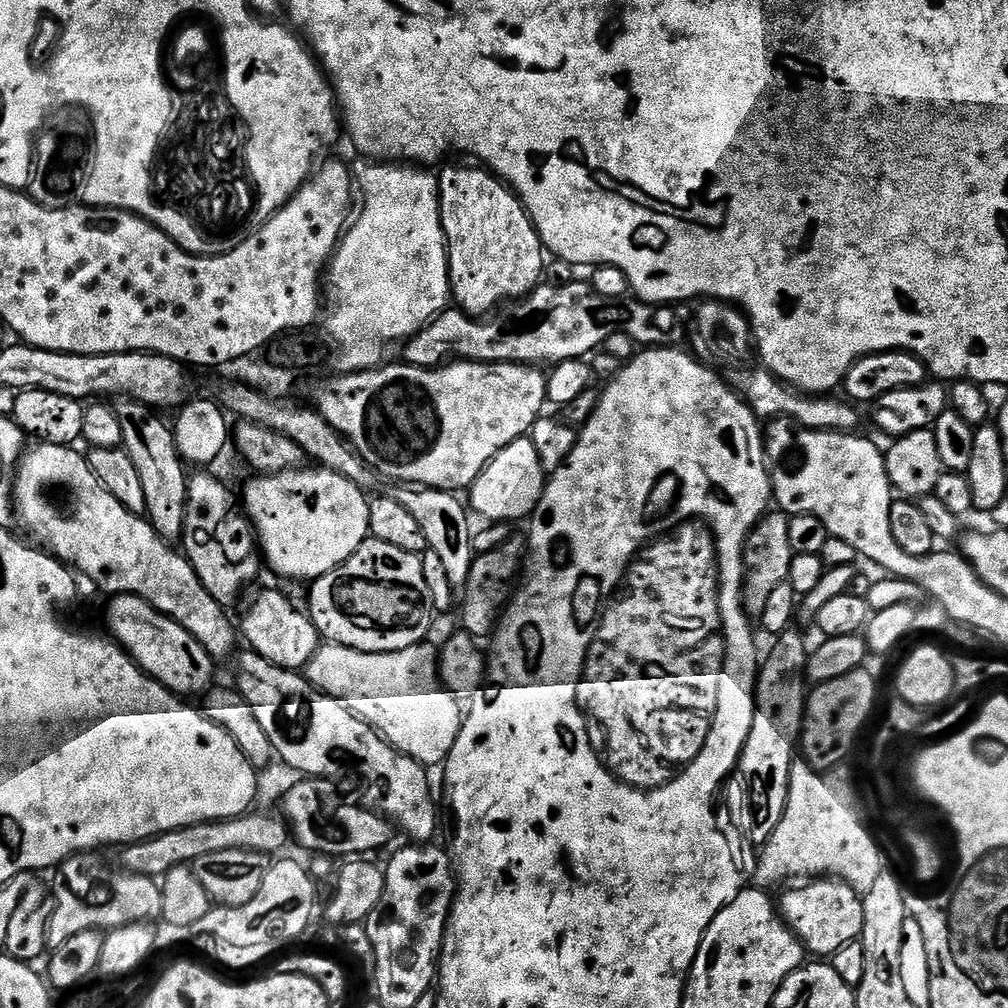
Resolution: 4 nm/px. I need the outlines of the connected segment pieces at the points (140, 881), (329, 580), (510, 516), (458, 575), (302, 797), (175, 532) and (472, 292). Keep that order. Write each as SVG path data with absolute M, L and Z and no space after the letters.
M99 851L80 852L58 866L60 889L54 892L52 900L52 917L48 923L49 949L60 948L62 942L74 938L74 934L124 928L127 924L161 919L161 885L151 876L136 876L133 872L112 869L100 856L103 855Z
M371 538L364 540L362 546L350 554L346 563L311 581L310 588L312 593L308 596L306 612L325 641L359 652L397 652L415 644L423 644L429 639L434 609L430 590L426 590L422 562L420 556L398 550L398 546L389 546L387 542Z
M532 439L515 440L503 448L473 482L470 489L471 511L475 515L477 512L478 515L485 516L485 521L488 522L527 521L542 498L545 483L546 474L542 470L542 462L538 462L538 450L534 450Z
M400 484L393 488L396 489L391 489L390 494L395 500L402 502L406 510L410 510L410 515L418 522L422 534L426 534L430 551L438 554L438 559L442 561L442 567L450 578L453 597L463 597L474 559L472 550L474 528L468 525L470 512L465 501L463 504L459 500L461 498L459 495L443 492L440 488L425 488L423 484Z
M300 778L283 795L282 815L288 822L291 835L304 848L312 852L321 852L324 856L344 856L340 858L356 858L361 854L372 854L375 848L380 848L391 838L394 828L381 813L371 807L359 808L356 804L344 800L344 796L331 784L328 778Z
M120 398L114 404L116 417L122 425L123 449L128 453L130 462L134 462L134 470L138 470L138 479L142 481L142 491L146 498L146 519L152 525L152 529L169 542L176 542L183 537L184 519L186 518L186 498L188 497L188 481L189 473L184 473L186 469L185 461L180 459L180 451L176 448L176 437L173 429L168 428L159 420L157 413L148 405L138 402L137 400L129 400Z
M483 166L439 173L440 221L448 244L448 281L455 307L483 318L509 298L527 296L541 283L546 249L516 193Z

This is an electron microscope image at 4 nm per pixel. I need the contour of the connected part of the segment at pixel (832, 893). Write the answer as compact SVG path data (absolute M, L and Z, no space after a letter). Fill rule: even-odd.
M816 878L804 882L801 888L792 888L781 900L778 900L778 911L785 924L796 933L800 943L816 958L831 958L835 952L842 950L846 942L854 942L864 935L864 902L861 893L856 892L844 880L835 878Z

